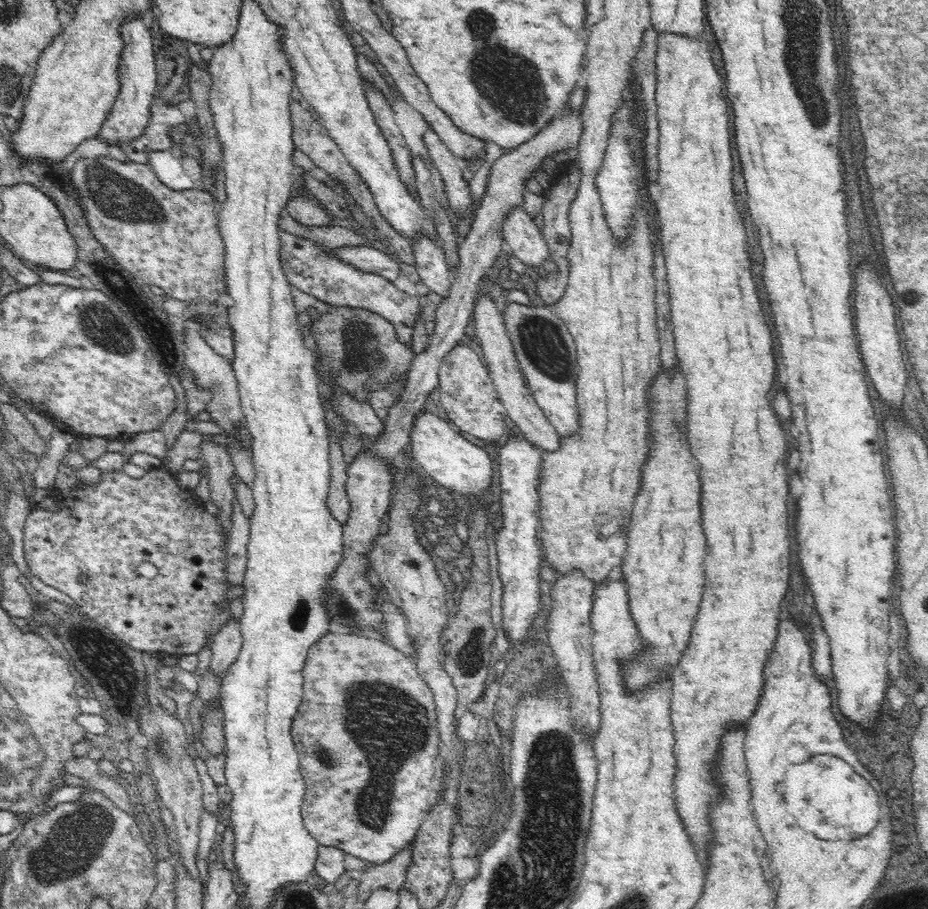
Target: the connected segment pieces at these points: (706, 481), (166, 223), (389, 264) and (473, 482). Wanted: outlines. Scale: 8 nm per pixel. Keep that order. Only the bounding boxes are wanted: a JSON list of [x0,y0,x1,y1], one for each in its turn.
[[654,31,793,850],[70,156,224,301],[329,244,401,283],[410,409,494,494]]

